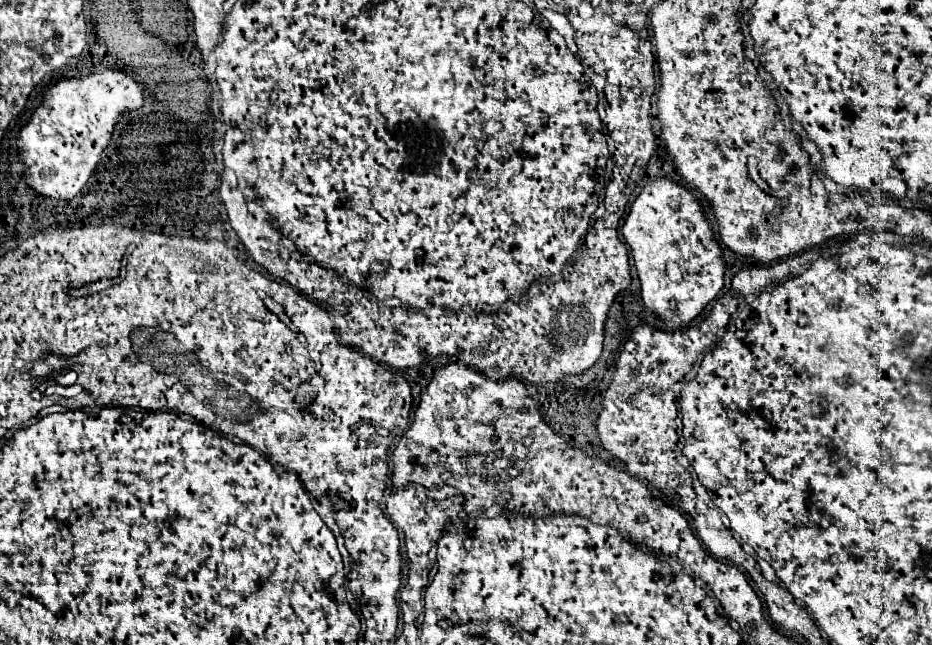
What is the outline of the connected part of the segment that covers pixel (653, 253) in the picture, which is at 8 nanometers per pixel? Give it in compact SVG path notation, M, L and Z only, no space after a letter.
M654 178L650 180L640 196L634 200L630 214L622 226L624 240L632 248L632 256L636 262L636 272L642 284L642 300L644 306L660 316L668 328L678 328L694 320L704 306L718 296L724 288L724 270L726 262L722 256L722 248L714 238L710 222L706 222L700 200L684 186L670 178Z

